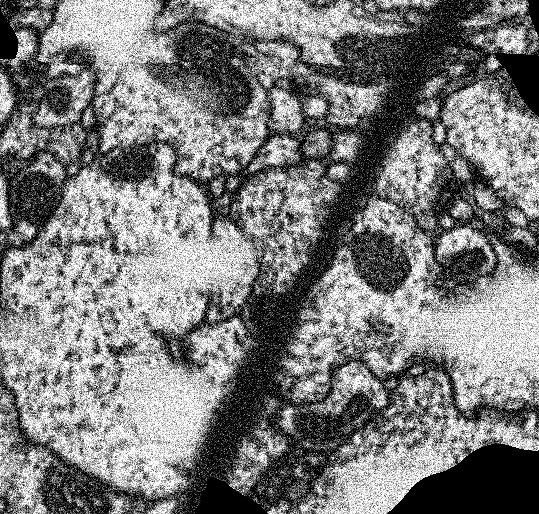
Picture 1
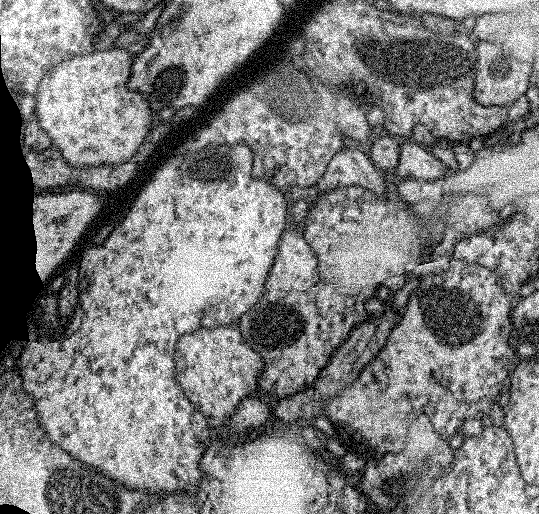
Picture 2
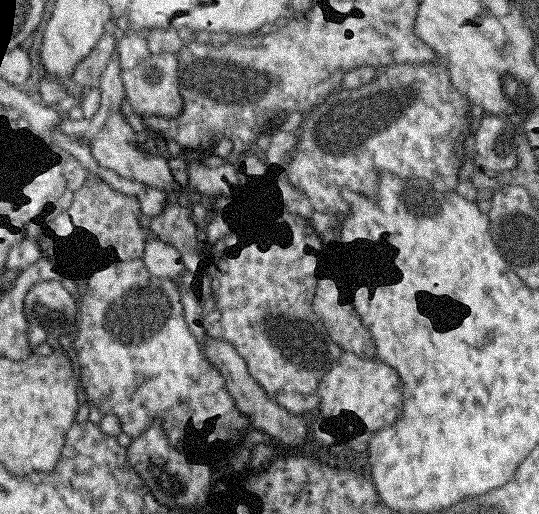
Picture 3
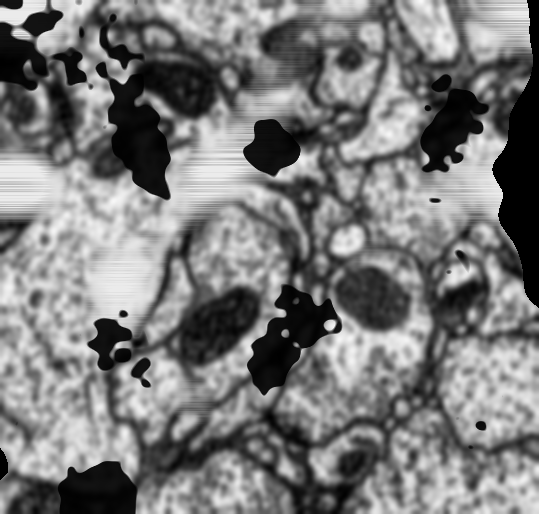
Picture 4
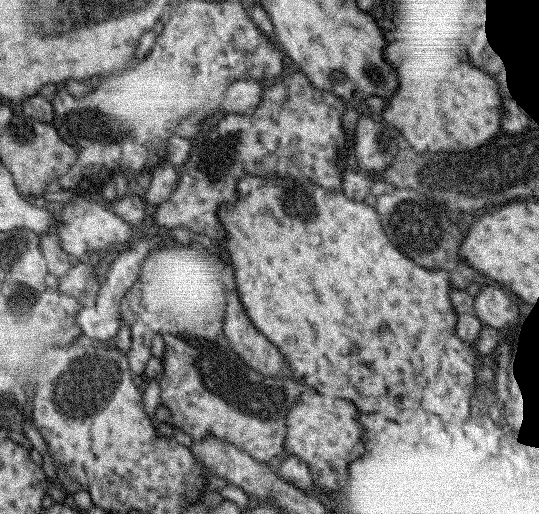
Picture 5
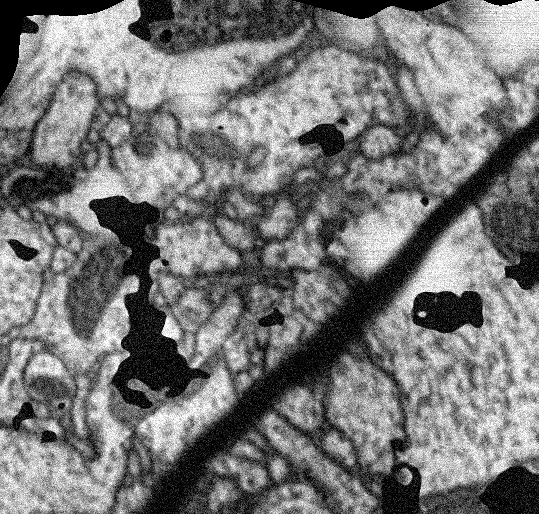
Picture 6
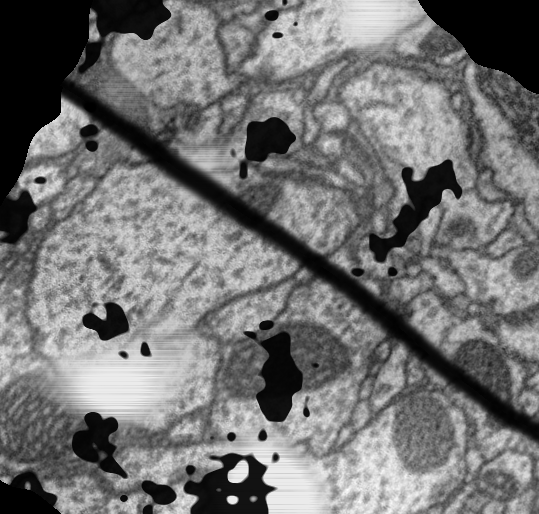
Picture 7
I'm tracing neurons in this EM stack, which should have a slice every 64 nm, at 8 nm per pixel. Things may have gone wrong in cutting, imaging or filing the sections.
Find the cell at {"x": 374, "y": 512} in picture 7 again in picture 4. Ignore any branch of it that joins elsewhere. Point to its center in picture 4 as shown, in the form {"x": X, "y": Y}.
{"x": 369, "y": 348}

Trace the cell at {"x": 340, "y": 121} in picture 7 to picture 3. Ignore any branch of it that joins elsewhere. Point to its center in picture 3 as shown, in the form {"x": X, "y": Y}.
{"x": 359, "y": 77}

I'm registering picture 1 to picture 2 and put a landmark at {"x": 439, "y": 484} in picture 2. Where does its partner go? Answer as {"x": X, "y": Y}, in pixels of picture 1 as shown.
{"x": 372, "y": 426}

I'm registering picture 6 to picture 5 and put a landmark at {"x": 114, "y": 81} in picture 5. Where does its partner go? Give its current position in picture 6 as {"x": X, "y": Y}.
{"x": 242, "y": 103}

